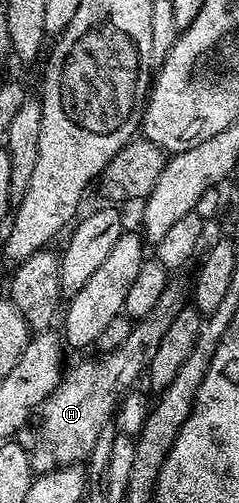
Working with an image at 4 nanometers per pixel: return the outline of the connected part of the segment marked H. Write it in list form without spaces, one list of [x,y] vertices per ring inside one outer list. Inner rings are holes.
[[[175,281],[168,282],[165,293],[143,319],[132,326],[129,337],[117,345],[117,349],[96,354],[96,359],[87,359],[64,374],[54,393],[47,398],[41,408],[43,415],[43,439],[47,442],[47,451],[51,454],[52,464],[79,465],[91,455],[101,429],[105,429],[116,416],[120,399],[136,386],[139,374],[150,368],[153,356],[157,354],[157,345],[165,337],[169,325],[173,325],[177,313],[189,306],[189,291]]]

